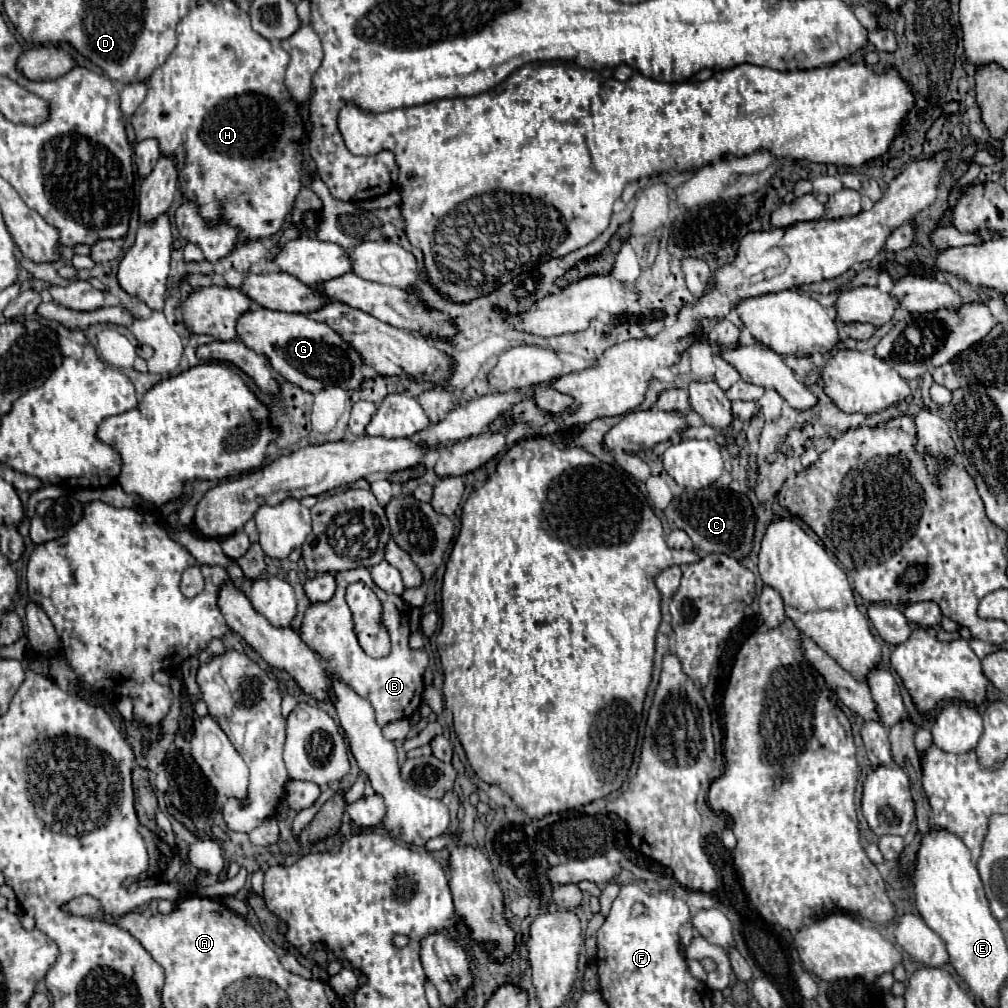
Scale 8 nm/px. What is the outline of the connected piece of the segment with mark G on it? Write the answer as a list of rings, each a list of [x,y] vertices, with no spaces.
[[[254,307],[238,317],[236,331],[238,339],[246,347],[256,351],[258,355],[268,357],[272,369],[278,375],[314,395],[328,385],[358,389],[364,381],[360,373],[362,359],[358,357],[358,353],[328,325],[312,321],[302,313],[280,313],[264,307]]]

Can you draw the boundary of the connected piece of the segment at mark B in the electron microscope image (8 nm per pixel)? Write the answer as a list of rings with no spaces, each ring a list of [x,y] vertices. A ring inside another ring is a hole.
[[[366,567],[340,571],[336,575],[336,583],[336,595],[332,601],[314,603],[312,607],[308,607],[308,611],[304,615],[300,637],[306,641],[306,645],[310,649],[314,649],[318,655],[322,655],[328,661],[330,669],[334,669],[334,673],[338,673],[338,677],[342,677],[342,681],[346,681],[356,693],[370,699],[370,703],[376,709],[380,727],[384,727],[390,721],[410,717],[422,703],[422,691],[424,691],[422,673],[428,667],[426,651],[410,651],[410,647],[408,647],[410,607],[402,601],[402,597],[390,595],[390,593],[378,589],[374,585],[374,581],[370,579],[370,570]],[[358,581],[364,582],[378,595],[382,609],[384,609],[382,617],[384,617],[384,625],[390,633],[390,639],[392,639],[392,651],[382,659],[364,655],[362,647],[358,645],[358,639],[354,637],[352,615],[350,615],[350,609],[346,603],[345,591],[349,584]],[[404,613],[406,613],[406,621],[404,621]]]

